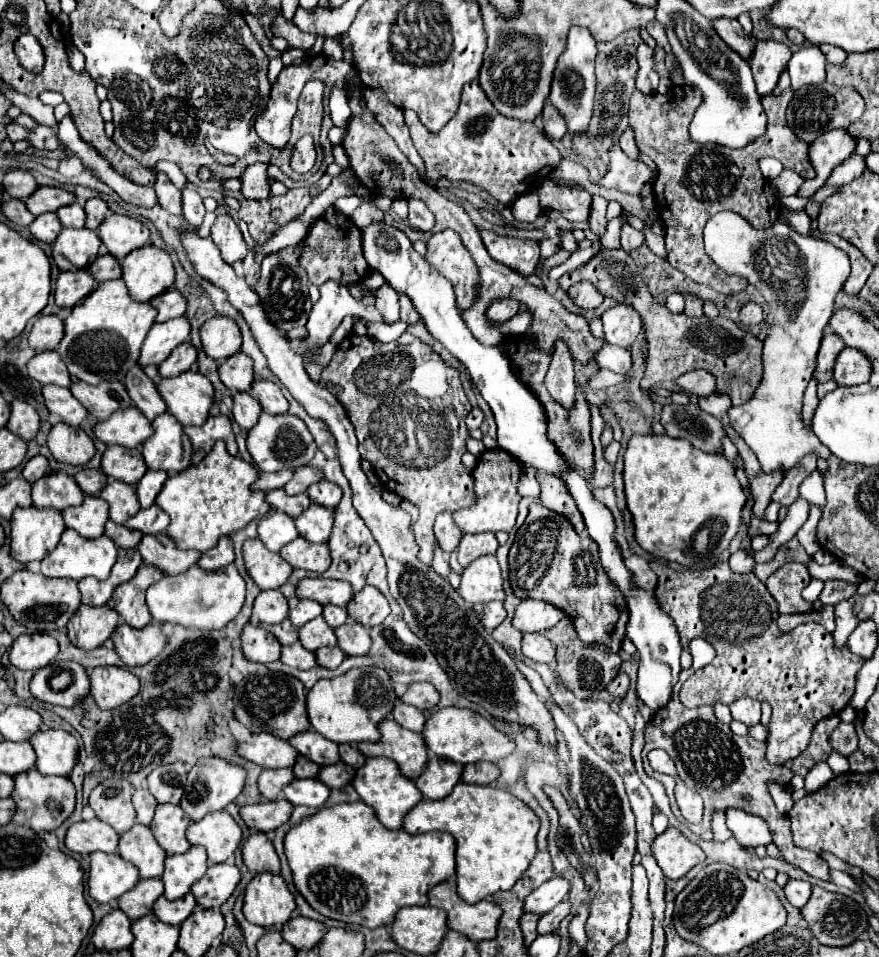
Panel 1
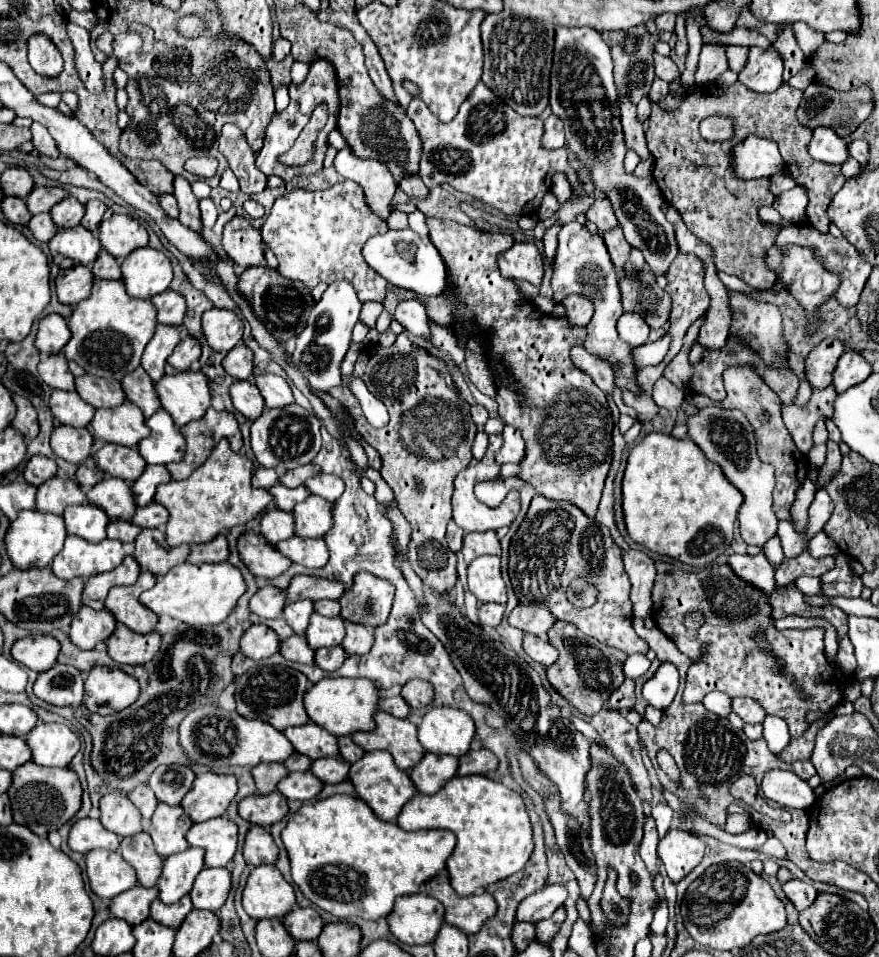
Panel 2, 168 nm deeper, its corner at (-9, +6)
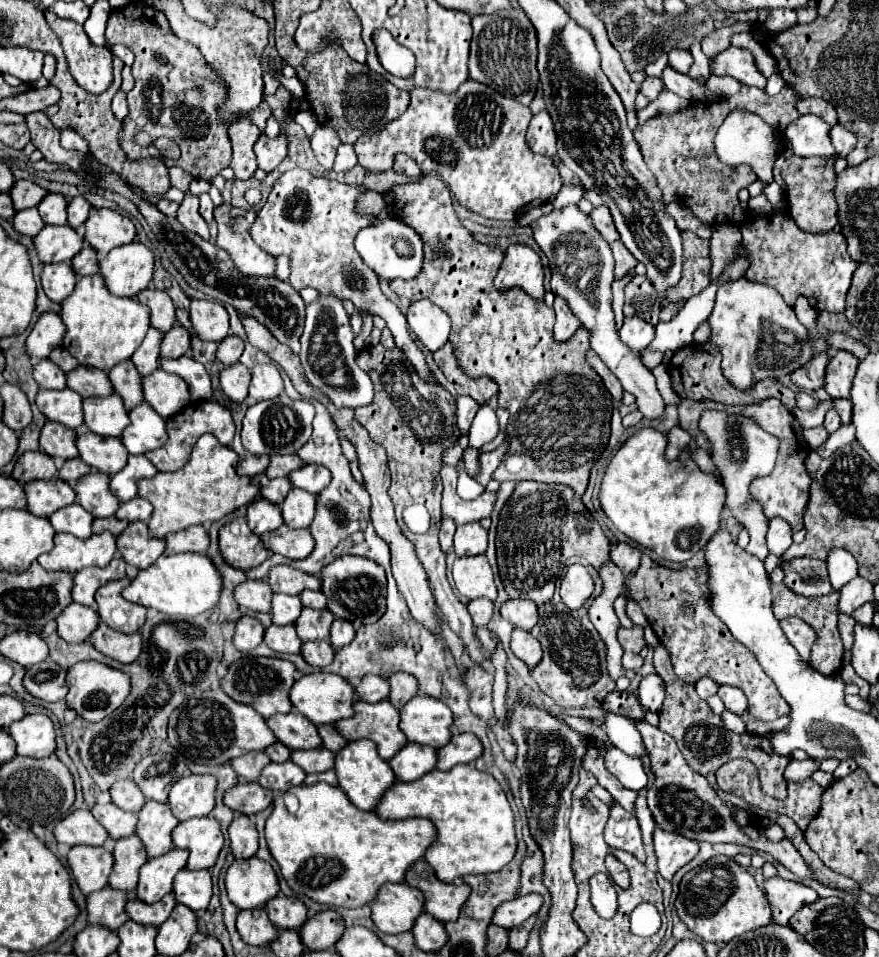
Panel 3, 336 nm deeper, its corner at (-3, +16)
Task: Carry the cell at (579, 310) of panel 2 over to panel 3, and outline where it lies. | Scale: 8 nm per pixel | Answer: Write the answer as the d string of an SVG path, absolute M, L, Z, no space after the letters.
M559 296L555 298L555 314L557 314L557 322L555 322L555 340L557 342L567 342L575 336L577 328L581 328L581 322L573 316L573 312L569 312L569 306L559 300Z

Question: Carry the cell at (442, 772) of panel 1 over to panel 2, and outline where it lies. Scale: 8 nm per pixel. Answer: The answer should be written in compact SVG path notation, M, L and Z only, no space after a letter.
M427 752L411 770L411 778L421 794L437 794L449 780L457 776L459 758Z

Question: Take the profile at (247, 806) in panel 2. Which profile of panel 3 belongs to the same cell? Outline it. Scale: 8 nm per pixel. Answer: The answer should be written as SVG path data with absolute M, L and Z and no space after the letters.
M249 782L249 784L235 784L229 788L223 796L223 802L245 816L253 816L261 810L265 810L273 802L273 792L261 788L259 782Z

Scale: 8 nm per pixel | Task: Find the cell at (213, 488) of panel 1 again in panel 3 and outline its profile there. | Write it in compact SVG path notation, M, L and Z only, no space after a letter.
M205 434L197 440L189 462L181 470L155 474L153 478L139 478L137 496L153 504L153 514L147 524L149 534L153 538L163 538L169 532L179 532L195 524L209 524L255 500L259 488L251 484L249 478L235 472L237 462L239 456L231 448L219 444L213 434Z

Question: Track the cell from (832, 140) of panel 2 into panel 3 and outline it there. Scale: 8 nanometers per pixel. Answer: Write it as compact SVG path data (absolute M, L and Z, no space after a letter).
M813 114L801 116L791 122L783 132L783 142L801 157L835 156L835 148L829 140L829 126Z

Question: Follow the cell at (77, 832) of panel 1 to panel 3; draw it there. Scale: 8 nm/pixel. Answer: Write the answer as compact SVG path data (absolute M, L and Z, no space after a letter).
M75 810L55 826L55 840L67 846L103 846L103 842L107 840L107 832L89 810Z

